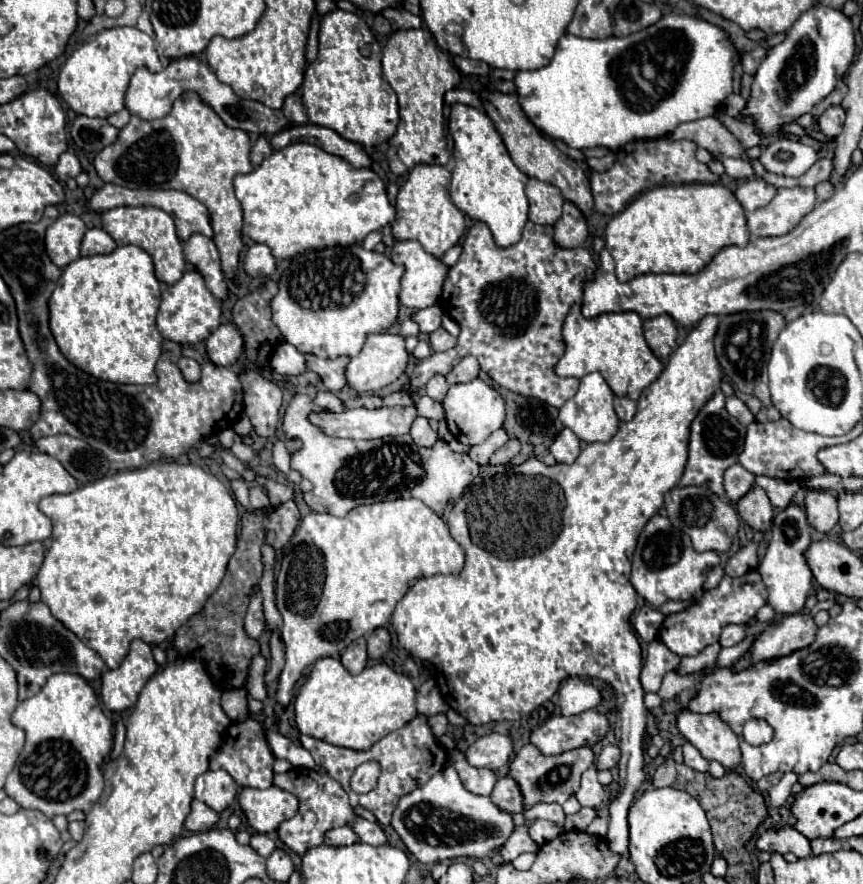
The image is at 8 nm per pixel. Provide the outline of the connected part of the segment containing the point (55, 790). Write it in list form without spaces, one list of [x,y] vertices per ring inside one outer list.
[[[71,673],[51,675],[37,695],[17,705],[11,719],[17,727],[21,727],[27,733],[27,739],[15,769],[7,777],[5,793],[11,799],[15,799],[19,807],[37,809],[47,817],[69,815],[71,811],[87,813],[103,791],[101,765],[113,749],[113,725],[101,711],[97,695],[91,689],[91,685],[83,681],[83,677],[79,675],[71,675]]]

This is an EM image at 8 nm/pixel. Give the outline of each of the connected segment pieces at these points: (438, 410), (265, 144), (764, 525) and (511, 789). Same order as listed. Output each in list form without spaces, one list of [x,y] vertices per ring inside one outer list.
[[[421,395],[421,397],[417,399],[415,407],[417,407],[417,413],[423,415],[423,417],[427,417],[427,419],[437,419],[437,421],[443,421],[443,419],[445,419],[443,405],[437,403],[437,401],[433,401],[433,399],[427,397],[427,395]]]
[[[259,137],[257,139],[257,143],[251,147],[251,163],[253,163],[253,167],[257,167],[265,157],[269,157],[273,153],[273,147],[269,145],[269,141],[267,141],[267,137]]]
[[[753,485],[749,493],[737,501],[737,511],[743,517],[743,521],[753,529],[767,531],[771,527],[773,507],[769,503],[767,493],[757,485]]]
[[[501,777],[495,783],[495,789],[491,793],[491,801],[505,813],[521,813],[521,797],[519,797],[519,787],[511,777]]]

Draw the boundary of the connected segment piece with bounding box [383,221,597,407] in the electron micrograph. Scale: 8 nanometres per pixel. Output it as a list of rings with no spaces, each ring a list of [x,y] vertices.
[[[527,221],[527,225],[525,225],[521,241],[507,249],[501,249],[493,243],[491,231],[485,223],[475,223],[467,231],[461,247],[463,247],[463,251],[459,255],[459,261],[449,269],[445,285],[443,285],[443,295],[441,295],[441,307],[445,307],[447,313],[451,315],[451,319],[455,319],[461,327],[457,347],[451,351],[445,351],[445,353],[433,353],[427,359],[419,361],[413,367],[407,387],[385,395],[383,407],[413,405],[415,403],[413,393],[423,389],[433,375],[447,375],[465,355],[477,357],[481,369],[501,387],[509,389],[513,393],[525,395],[525,397],[541,399],[553,407],[561,407],[579,389],[579,379],[559,377],[555,373],[555,365],[563,357],[563,351],[565,351],[565,343],[563,343],[565,317],[569,315],[569,311],[575,303],[581,303],[581,295],[583,295],[581,285],[583,285],[583,281],[593,277],[593,271],[597,267],[591,251],[587,247],[577,247],[577,249],[555,247],[553,227],[535,225],[531,221]]]

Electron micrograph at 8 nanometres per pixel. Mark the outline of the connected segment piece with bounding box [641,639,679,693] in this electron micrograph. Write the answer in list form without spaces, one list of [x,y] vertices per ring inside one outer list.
[[[651,641],[649,643],[649,655],[645,661],[645,667],[641,671],[641,685],[645,691],[657,691],[661,685],[661,679],[667,671],[677,669],[679,657],[671,653],[661,641]]]

